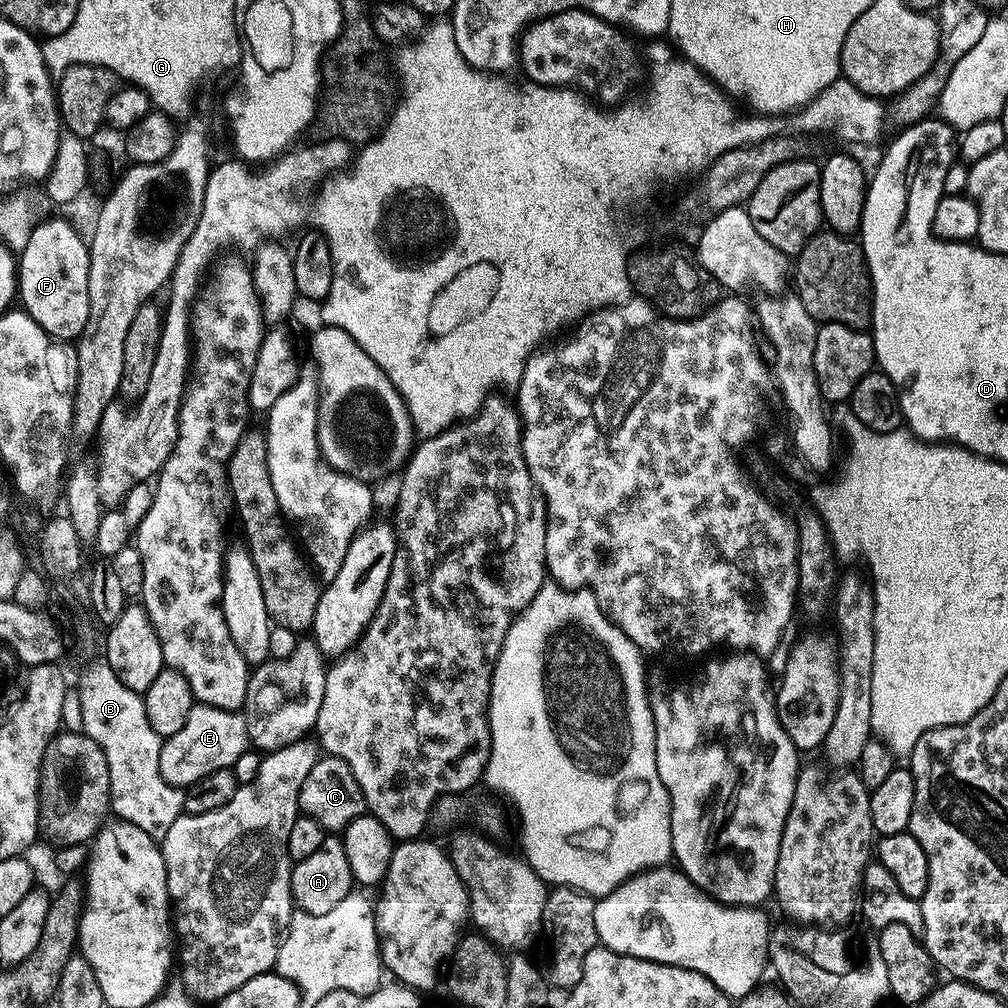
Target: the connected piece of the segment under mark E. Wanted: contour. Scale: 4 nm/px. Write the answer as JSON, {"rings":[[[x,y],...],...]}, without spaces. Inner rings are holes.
{"rings":[[[193,703],[186,726],[167,737],[160,746],[160,769],[168,784],[187,786],[206,778],[214,770],[232,768],[239,756],[249,751],[246,722],[240,712],[227,712],[209,704]]]}

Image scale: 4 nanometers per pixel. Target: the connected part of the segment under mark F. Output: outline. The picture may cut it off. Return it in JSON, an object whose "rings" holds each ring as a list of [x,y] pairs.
{"rings":[[[64,220],[37,223],[24,249],[18,253],[18,300],[42,330],[54,340],[75,341],[90,318],[89,245]]]}

